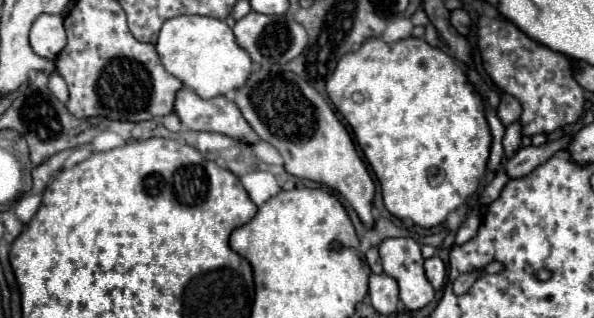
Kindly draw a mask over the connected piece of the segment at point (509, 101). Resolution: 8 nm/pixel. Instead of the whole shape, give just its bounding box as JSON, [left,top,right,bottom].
[497,94,521,126]

